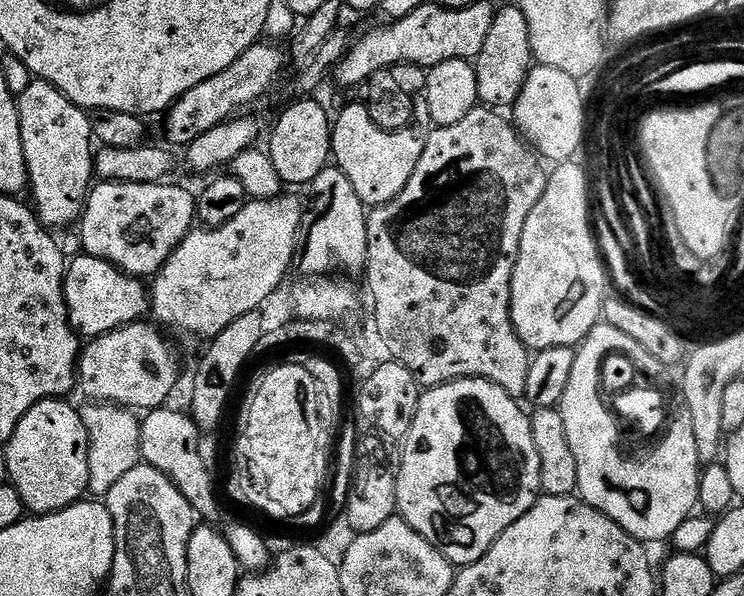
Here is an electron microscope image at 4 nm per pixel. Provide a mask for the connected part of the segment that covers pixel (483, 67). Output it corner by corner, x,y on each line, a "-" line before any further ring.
523,7
500,8
494,18
494,26
490,26
490,34
486,34
486,42
482,50
476,55
474,61
476,77
478,78
479,103
493,110
504,110
504,107
515,105
518,94
526,82
528,73
534,67
532,58
532,47
530,46
530,30
526,26
526,14

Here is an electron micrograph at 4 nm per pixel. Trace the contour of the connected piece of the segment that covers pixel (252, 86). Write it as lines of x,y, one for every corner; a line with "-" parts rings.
258,42
234,62
234,66
226,66
222,74
214,74
214,78
206,78
206,82
198,82
194,90
190,90
181,100
177,100
166,113
168,119
169,145
192,144
202,134
214,130
214,126
224,124
237,114
243,113
247,104
260,100
276,84
276,79
284,72
286,52
279,43

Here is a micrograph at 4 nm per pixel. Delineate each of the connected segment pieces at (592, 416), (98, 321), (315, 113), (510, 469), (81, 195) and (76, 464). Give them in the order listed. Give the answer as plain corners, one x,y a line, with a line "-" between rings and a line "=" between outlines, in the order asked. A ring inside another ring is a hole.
605,322
596,325
596,329
588,335
588,339
575,349
576,357
574,358
574,370
570,370
570,382
566,386
566,394
562,394
558,405
562,414
562,422
566,422
566,439
570,441
570,451
574,453
574,462
578,462
578,486
576,491
579,499
583,500
594,510
598,510
604,516
609,516
626,534
630,534
636,540
643,542
645,545
652,546
655,540
671,541
674,530
686,522
686,518
697,511
700,499
698,498
698,486
700,485
700,474
702,471
702,461
698,454
698,442
694,442
694,425
690,423
690,410
686,410
681,389
676,388
670,381
664,380
666,368
638,342
624,334
621,330
616,330
-
606,356
618,356
626,360
632,368
632,378
626,386
620,388
606,388
=
87,254
79,255
73,260
71,257
64,273
64,297
68,307
68,321
81,337
104,336
115,328
125,328
127,324
143,321
149,315
150,292
143,279
115,268
109,260
=
296,98
292,105
281,114
276,120
276,125
272,128
272,137
266,143
266,151
270,162
274,162
274,166
278,170
281,181
285,185
288,184
304,184
311,186
318,178
318,174
322,174
324,168
329,167
332,160
332,126
333,117
328,117
328,112
322,105
316,101
316,98
=
467,376
464,380
452,380
449,384
439,384
436,388
427,389
418,402
418,410
414,414
414,426
410,426
406,439
403,441
404,457
400,460
400,468
396,472
396,506
398,515
411,526
415,532
422,534
426,542
430,542
454,566
463,566
478,562
494,546
494,542
518,518
526,514
536,504
541,495
540,463
538,449
534,447
534,434
530,434
530,416
520,409
521,401
517,397
506,394
502,386
489,380
480,380
477,376
=
33,79
30,86
26,86
26,90
18,97
18,107
22,150
26,154
34,211
39,216
41,224
49,229
57,230
56,228
64,228
67,224
75,225
84,215
88,193
94,184
94,137
89,113
70,98
63,96
53,84
37,79
=
64,398
55,400
43,400
38,402
18,422
14,434
6,442
8,461
10,462
10,474
8,479
13,488
22,494
22,502
29,513
45,516
47,512
57,512
71,504
79,504
85,499
90,482
90,438
84,425
84,417
81,409
75,408

